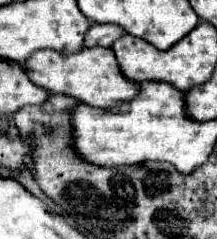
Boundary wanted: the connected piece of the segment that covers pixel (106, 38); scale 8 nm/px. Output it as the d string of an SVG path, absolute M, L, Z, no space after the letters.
M91 23L91 27L85 33L85 47L93 47L93 45L105 45L111 47L113 41L117 37L123 37L125 33L121 33L119 25L97 25Z

